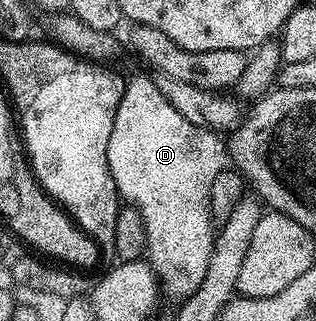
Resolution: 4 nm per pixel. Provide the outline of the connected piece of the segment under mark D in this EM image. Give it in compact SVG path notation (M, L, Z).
M142 74L133 80L126 81L126 93L124 98L120 98L120 106L116 110L116 122L112 126L112 138L108 138L108 166L112 178L118 187L119 197L127 205L140 214L140 218L144 218L144 230L146 231L145 255L148 257L148 263L154 269L155 277L160 285L161 291L166 292L170 296L178 296L185 298L193 294L195 290L204 281L205 271L208 270L209 259L212 258L214 239L216 235L216 225L210 214L210 191L212 190L212 181L216 179L216 174L220 174L223 168L228 164L228 148L224 143L223 137L217 132L210 132L207 128L196 126L192 122L188 122L188 118L184 118L184 114L176 111L176 106L172 106L168 102L168 98L164 98L164 94L160 94L160 90L156 90L156 86L152 86L149 75Z

